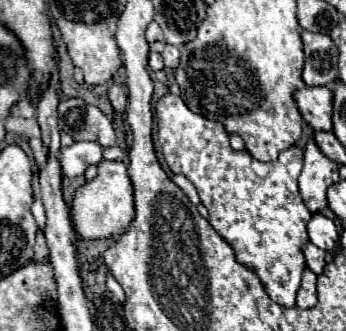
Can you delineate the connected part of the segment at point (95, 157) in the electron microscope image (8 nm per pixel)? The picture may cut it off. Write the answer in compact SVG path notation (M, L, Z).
M80 141L80 143L72 143L70 147L66 147L60 155L60 165L62 165L62 173L66 177L78 177L84 175L84 171L90 165L98 165L102 161L102 151L104 147L98 143L90 143L90 141Z

